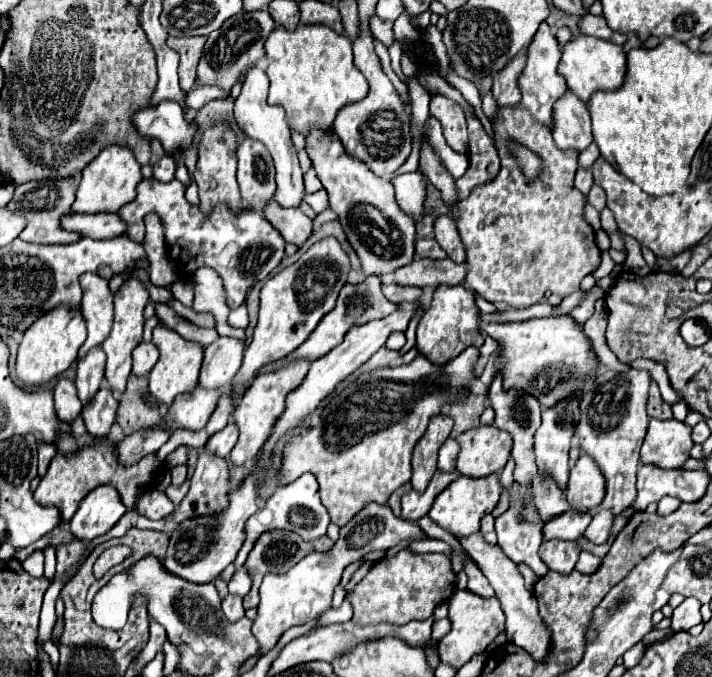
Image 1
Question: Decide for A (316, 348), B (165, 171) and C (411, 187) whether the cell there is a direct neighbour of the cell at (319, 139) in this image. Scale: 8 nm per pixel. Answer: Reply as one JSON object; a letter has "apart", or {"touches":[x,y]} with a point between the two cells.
{"A":{"touches":[371,275]},"B":"apart","C":{"touches":[398,204]}}

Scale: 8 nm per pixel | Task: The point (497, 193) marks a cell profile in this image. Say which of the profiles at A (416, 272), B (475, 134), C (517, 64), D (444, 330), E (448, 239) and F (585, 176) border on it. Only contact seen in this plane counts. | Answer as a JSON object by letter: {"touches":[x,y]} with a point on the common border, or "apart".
{"A":{"touches":[466,273]},"B":{"touches":[492,178]},"C":{"touches":[508,105]},"D":{"touches":[468,288]},"E":{"touches":[459,236]},"F":{"touches":[574,186]}}

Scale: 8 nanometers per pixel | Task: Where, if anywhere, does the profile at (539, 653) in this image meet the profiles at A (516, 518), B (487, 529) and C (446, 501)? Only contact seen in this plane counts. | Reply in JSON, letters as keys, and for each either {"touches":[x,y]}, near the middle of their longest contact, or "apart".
{"A":{"touches":[506,554]},"B":{"touches":[486,539]},"C":{"touches":[467,535]}}

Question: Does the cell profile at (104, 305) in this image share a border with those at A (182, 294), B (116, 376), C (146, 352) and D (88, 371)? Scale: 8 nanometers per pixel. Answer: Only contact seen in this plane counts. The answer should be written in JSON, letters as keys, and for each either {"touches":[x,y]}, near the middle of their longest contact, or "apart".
{"A":"apart","B":{"touches":[113,318]},"C":"apart","D":{"touches":[88,351]}}

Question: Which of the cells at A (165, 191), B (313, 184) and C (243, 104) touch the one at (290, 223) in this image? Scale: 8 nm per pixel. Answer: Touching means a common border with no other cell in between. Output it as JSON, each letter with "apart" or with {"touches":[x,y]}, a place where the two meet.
{"A":{"touches":[274,227]},"B":"apart","C":{"touches":[285,207]}}

